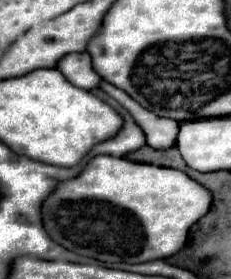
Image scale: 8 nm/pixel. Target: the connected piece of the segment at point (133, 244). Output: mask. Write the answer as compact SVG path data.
M111 155L93 157L85 169L67 181L61 181L41 205L41 217L49 237L69 251L93 257L105 263L143 263L165 259L181 251L187 241L187 231L211 207L211 193L187 177L183 171L135 163Z

